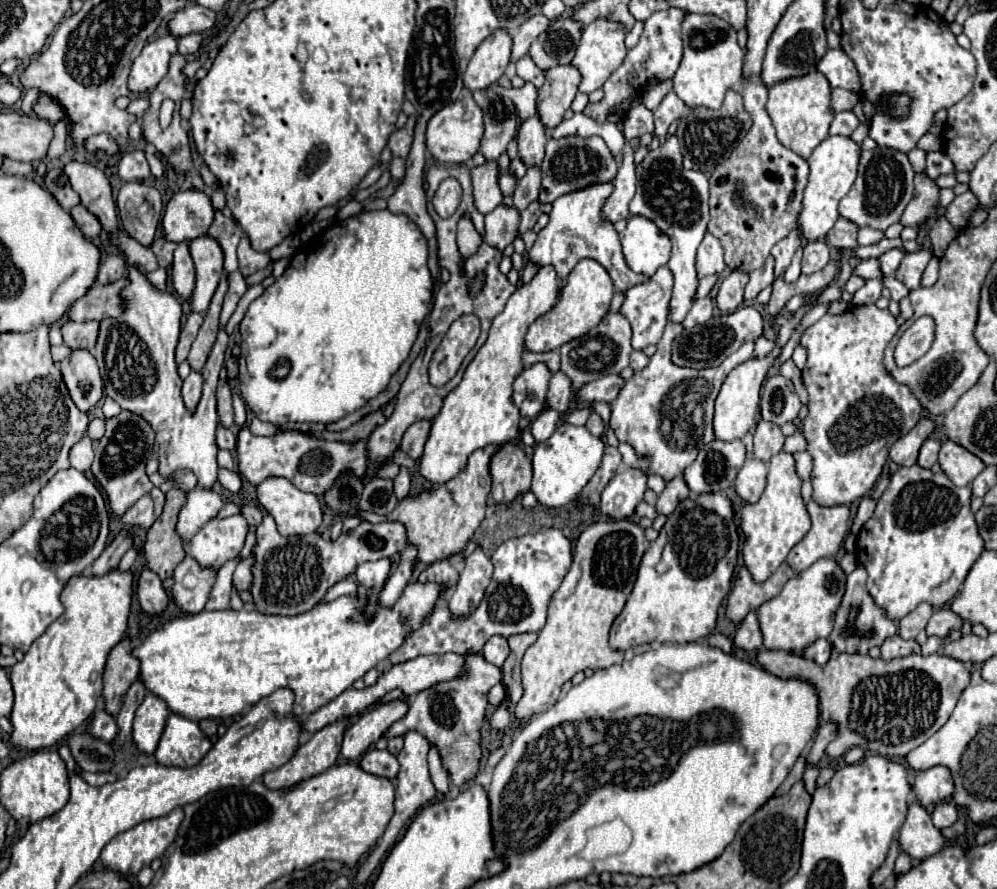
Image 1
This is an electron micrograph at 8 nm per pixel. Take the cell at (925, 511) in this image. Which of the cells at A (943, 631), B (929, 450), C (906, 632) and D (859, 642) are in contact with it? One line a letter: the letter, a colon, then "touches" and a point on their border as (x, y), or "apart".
A: touches (941, 606)
B: touches (922, 466)
C: touches (916, 607)
D: touches (873, 597)

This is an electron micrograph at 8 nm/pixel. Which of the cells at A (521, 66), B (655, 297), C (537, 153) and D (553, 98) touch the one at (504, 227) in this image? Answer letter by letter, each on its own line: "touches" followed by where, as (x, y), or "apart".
A: apart
B: apart
C: apart
D: apart

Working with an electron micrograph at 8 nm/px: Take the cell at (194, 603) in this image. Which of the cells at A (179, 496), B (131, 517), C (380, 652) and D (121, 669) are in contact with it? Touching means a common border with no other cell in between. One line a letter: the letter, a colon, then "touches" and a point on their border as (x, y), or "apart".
A: touches (178, 563)
B: apart
C: touches (195, 613)
D: apart

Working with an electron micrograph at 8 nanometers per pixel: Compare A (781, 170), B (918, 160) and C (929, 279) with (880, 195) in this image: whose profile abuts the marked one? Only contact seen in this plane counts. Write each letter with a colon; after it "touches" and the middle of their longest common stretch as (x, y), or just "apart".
A: apart
B: touches (910, 163)
C: apart

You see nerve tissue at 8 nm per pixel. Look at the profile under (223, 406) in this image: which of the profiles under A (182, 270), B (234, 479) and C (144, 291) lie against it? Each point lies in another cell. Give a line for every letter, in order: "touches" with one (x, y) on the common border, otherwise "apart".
A: apart
B: apart
C: touches (216, 402)

